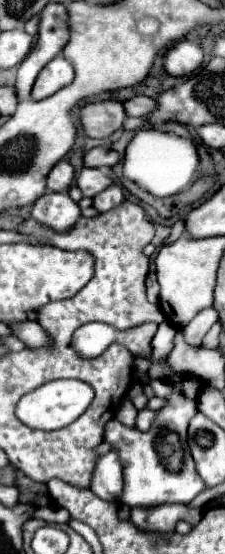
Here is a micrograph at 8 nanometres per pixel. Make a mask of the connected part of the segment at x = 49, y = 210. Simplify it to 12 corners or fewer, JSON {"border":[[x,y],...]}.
{"border":[[65,192],[43,194],[33,204],[37,222],[63,232],[79,218]]}

